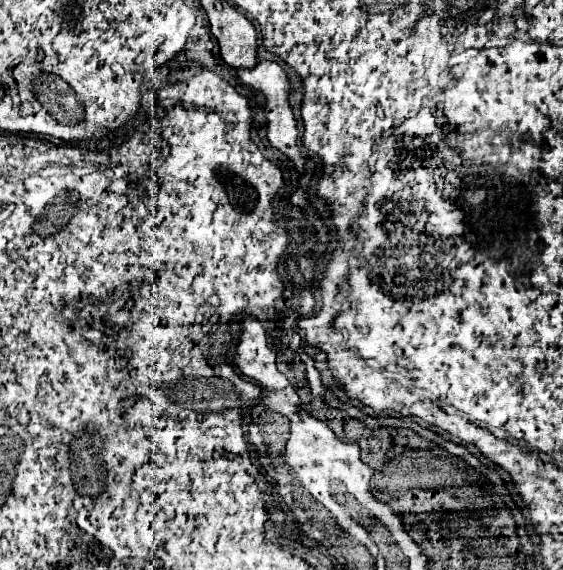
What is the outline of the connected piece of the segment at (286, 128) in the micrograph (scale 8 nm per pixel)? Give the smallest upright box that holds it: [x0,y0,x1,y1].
[238,60,308,172]

